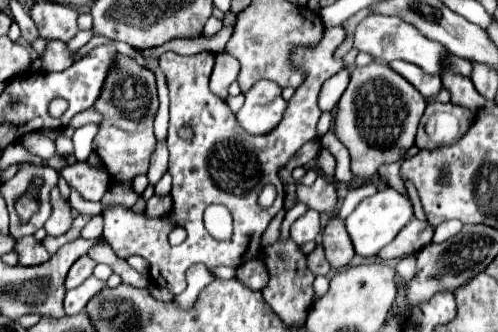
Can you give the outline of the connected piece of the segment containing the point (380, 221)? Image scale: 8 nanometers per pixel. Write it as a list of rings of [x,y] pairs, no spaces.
[[[388,187],[384,191],[378,191],[372,197],[362,199],[358,203],[358,207],[346,217],[344,223],[346,223],[346,231],[348,231],[350,239],[352,239],[352,245],[354,245],[356,255],[372,257],[384,245],[388,245],[410,219],[412,219],[412,203],[410,203],[410,199],[402,197],[396,189]]]

